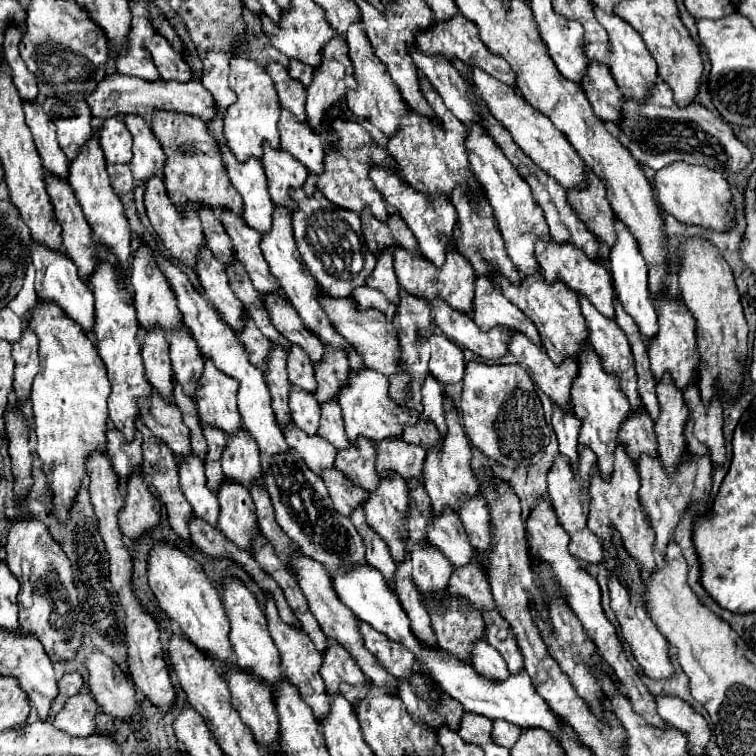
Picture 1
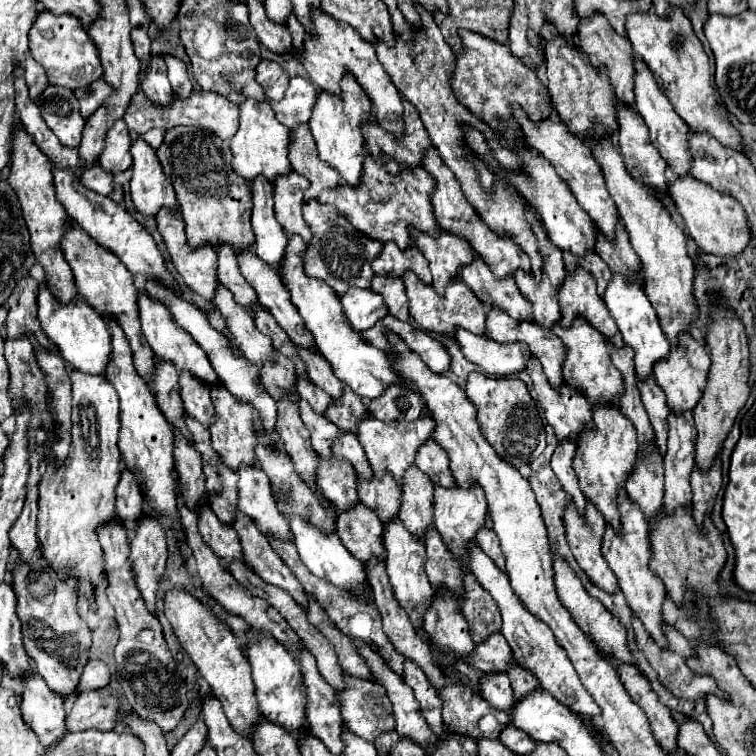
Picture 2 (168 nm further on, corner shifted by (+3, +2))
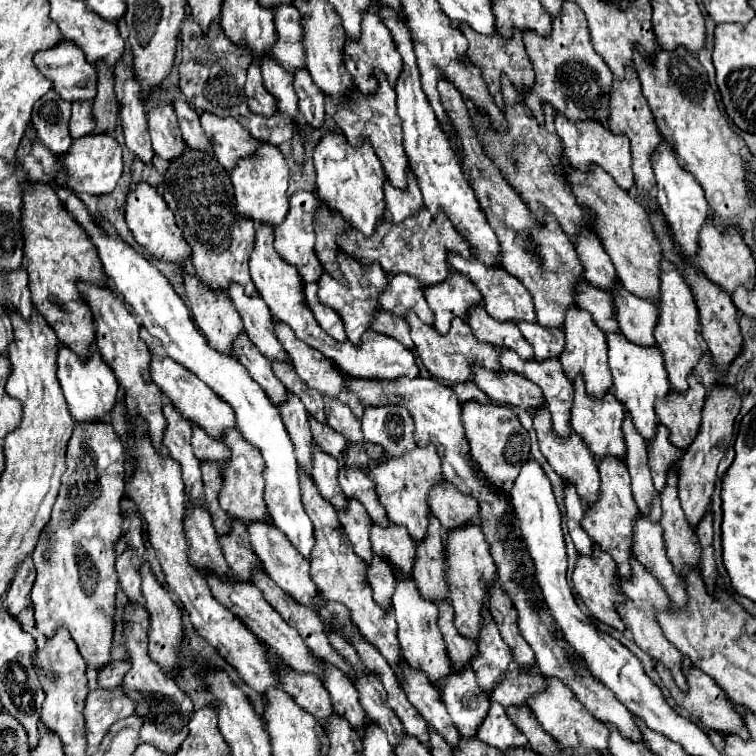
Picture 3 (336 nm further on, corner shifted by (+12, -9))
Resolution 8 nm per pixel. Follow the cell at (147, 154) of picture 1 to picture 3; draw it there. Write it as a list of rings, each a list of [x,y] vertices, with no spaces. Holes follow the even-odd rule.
[[[140,181],[128,195],[126,195],[126,223],[132,231],[134,239],[152,255],[158,259],[166,259],[172,263],[184,263],[184,259],[190,257],[190,247],[184,241],[180,229],[174,223],[174,215],[164,203],[162,195],[148,183]]]

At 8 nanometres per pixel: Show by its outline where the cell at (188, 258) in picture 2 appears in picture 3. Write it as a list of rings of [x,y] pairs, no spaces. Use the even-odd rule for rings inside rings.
[[[182,267],[184,289],[190,309],[194,313],[196,325],[204,331],[208,343],[220,353],[232,351],[232,341],[238,333],[244,331],[242,319],[224,291],[212,291],[198,281],[196,275],[190,275]]]

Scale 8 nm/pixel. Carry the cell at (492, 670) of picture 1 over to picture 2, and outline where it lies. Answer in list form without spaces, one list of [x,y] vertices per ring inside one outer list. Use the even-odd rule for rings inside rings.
[[[495,672],[495,674],[483,674],[481,678],[483,682],[483,690],[481,696],[489,702],[491,708],[495,710],[505,710],[509,712],[515,706],[515,696],[509,684],[509,678],[503,672]]]

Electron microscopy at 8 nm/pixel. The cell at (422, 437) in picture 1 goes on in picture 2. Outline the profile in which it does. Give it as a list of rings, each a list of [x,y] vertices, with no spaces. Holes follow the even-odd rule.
[[[429,440],[429,444],[425,444],[421,452],[417,452],[417,468],[425,472],[433,484],[439,484],[443,488],[453,488],[457,484],[449,468],[447,452],[439,444],[435,444],[435,440]]]

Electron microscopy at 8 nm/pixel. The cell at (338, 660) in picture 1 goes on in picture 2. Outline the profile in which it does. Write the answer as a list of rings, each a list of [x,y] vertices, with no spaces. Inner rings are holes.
[[[345,676],[347,688],[337,692],[341,714],[347,728],[367,742],[373,742],[381,732],[395,730],[393,706],[381,684],[373,684],[355,676]]]

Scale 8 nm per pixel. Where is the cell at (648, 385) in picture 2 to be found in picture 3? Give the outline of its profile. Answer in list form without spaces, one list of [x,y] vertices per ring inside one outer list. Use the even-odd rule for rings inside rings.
[[[658,423],[652,443],[646,443],[646,447],[648,447],[648,465],[652,471],[654,487],[656,487],[656,491],[662,491],[666,485],[666,475],[668,475],[670,467],[674,467],[678,463],[682,451],[670,443],[668,431],[662,423]]]

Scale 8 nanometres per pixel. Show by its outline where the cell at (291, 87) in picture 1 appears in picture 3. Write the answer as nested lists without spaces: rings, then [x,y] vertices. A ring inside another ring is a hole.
[[[252,63],[248,67],[248,77],[246,77],[244,91],[246,91],[246,97],[248,97],[250,111],[262,113],[262,115],[272,115],[276,111],[276,99],[272,99],[272,95],[268,95],[266,87],[262,83],[260,67],[256,63]]]

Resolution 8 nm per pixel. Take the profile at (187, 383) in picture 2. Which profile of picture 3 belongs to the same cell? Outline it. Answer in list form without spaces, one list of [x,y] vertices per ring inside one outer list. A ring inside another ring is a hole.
[[[192,423],[192,449],[198,459],[208,459],[216,463],[222,463],[230,457],[228,447],[220,439],[208,439],[208,435],[204,435],[204,431],[200,431],[200,427],[196,427],[194,423]]]

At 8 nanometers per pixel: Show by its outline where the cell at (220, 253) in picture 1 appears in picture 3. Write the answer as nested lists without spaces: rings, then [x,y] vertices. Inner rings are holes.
[[[232,283],[232,287],[228,287],[226,293],[232,299],[234,307],[238,309],[242,323],[244,323],[244,329],[246,329],[246,335],[256,345],[256,349],[270,359],[290,363],[286,351],[282,349],[280,341],[272,333],[274,323],[272,323],[272,315],[268,311],[268,305],[264,303],[264,299],[260,299],[258,293],[246,295],[242,291],[242,287],[236,283]]]

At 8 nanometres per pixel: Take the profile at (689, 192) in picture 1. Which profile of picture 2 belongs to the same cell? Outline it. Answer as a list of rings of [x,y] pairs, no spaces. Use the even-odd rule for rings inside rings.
[[[681,178],[669,184],[669,190],[671,190],[671,200],[677,206],[677,212],[683,218],[687,236],[697,244],[701,252],[731,258],[731,256],[739,256],[747,248],[751,240],[747,216],[731,196],[717,192],[695,178]]]

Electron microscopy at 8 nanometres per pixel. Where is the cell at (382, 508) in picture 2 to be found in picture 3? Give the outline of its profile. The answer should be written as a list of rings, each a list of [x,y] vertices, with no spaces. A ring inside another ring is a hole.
[[[372,523],[370,539],[376,555],[386,559],[398,575],[410,575],[416,543],[408,535],[408,531],[404,531],[404,527],[396,527],[396,523],[390,523],[386,527]]]

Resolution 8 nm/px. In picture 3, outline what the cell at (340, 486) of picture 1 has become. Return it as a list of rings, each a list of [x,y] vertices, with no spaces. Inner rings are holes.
[[[374,555],[372,563],[366,565],[366,583],[370,585],[376,603],[384,609],[390,607],[390,597],[394,591],[394,569],[388,561]]]

